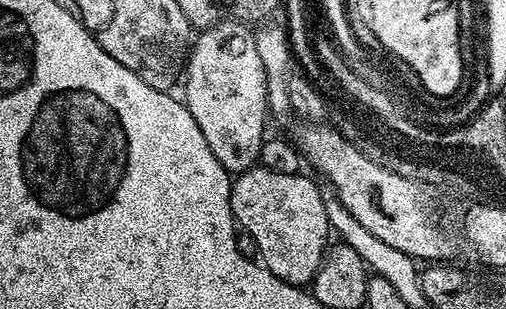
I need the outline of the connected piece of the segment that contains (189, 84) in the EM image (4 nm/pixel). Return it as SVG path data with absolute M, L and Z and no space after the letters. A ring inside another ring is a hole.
M240 20L228 21L216 22L195 35L182 71L182 101L188 107L190 116L194 116L194 124L202 128L202 136L206 136L206 144L210 144L210 152L218 156L218 164L222 164L222 168L226 168L229 175L235 176L257 165L266 137L264 121L269 121L270 113L264 61L258 56L258 49L255 47L253 27Z

